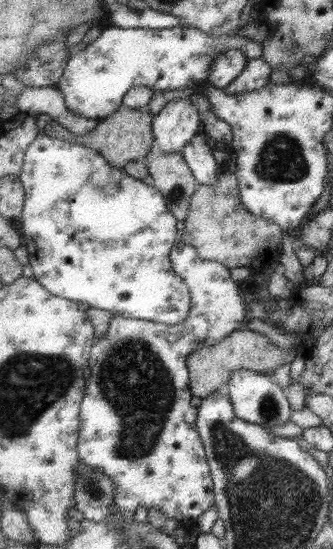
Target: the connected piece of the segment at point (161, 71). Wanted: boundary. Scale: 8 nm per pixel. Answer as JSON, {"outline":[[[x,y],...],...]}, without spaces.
{"outline":[[[109,24],[101,26],[98,37],[88,43],[84,49],[76,54],[70,54],[56,83],[56,90],[63,96],[66,110],[73,115],[101,120],[108,117],[121,107],[122,98],[130,88],[146,86],[154,91],[168,91],[178,89],[192,89],[197,93],[207,80],[209,66],[214,58],[226,49],[239,48],[245,54],[246,60],[261,56],[262,47],[244,36],[208,36],[196,28],[152,29],[145,28],[120,28]]]}

